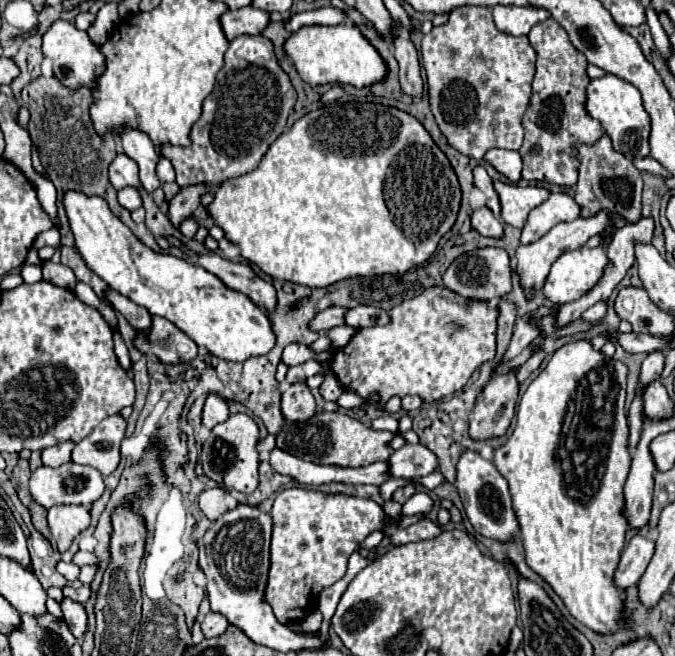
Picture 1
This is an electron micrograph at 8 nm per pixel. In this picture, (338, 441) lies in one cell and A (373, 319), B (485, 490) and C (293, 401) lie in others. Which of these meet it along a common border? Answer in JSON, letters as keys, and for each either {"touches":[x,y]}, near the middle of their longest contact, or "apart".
{"A":"apart","B":"apart","C":{"touches":[303,420]}}

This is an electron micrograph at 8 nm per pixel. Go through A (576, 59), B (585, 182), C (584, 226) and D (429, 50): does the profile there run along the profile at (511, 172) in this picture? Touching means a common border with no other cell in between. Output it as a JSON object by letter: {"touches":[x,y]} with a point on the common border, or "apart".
{"A":{"touches":[522,163]},"B":"apart","C":"apart","D":{"touches":[498,147]}}

